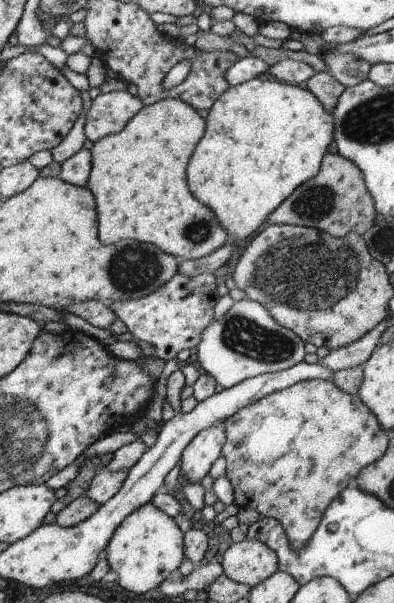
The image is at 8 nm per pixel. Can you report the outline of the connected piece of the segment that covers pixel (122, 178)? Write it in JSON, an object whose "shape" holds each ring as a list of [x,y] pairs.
{"shape":[[[165,98],[142,106],[119,133],[105,135],[93,142],[93,147],[89,149],[91,175],[87,187],[95,199],[99,239],[103,245],[121,239],[135,239],[141,243],[153,243],[159,247],[159,251],[169,253],[177,260],[191,260],[209,255],[225,241],[231,242],[227,231],[217,223],[215,215],[211,217],[211,211],[189,193],[185,183],[185,167],[197,145],[197,139],[203,137],[203,127],[203,119],[189,105],[179,99]]]}

